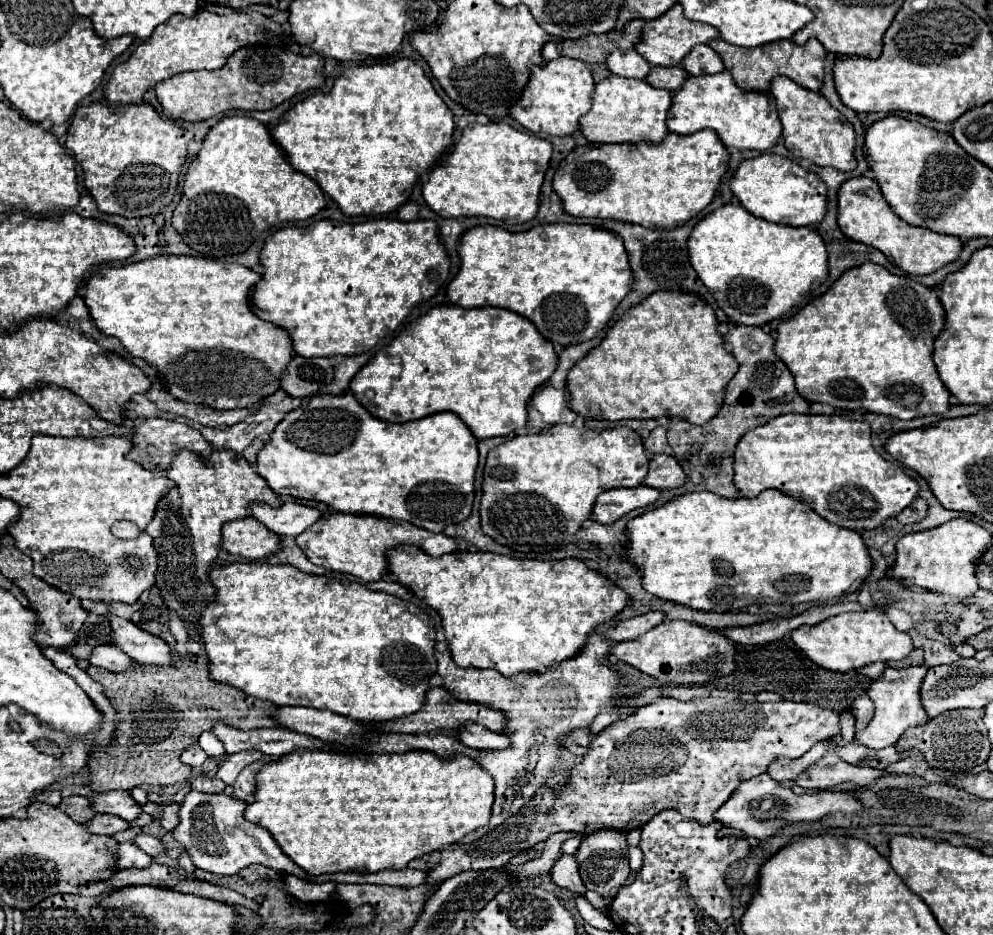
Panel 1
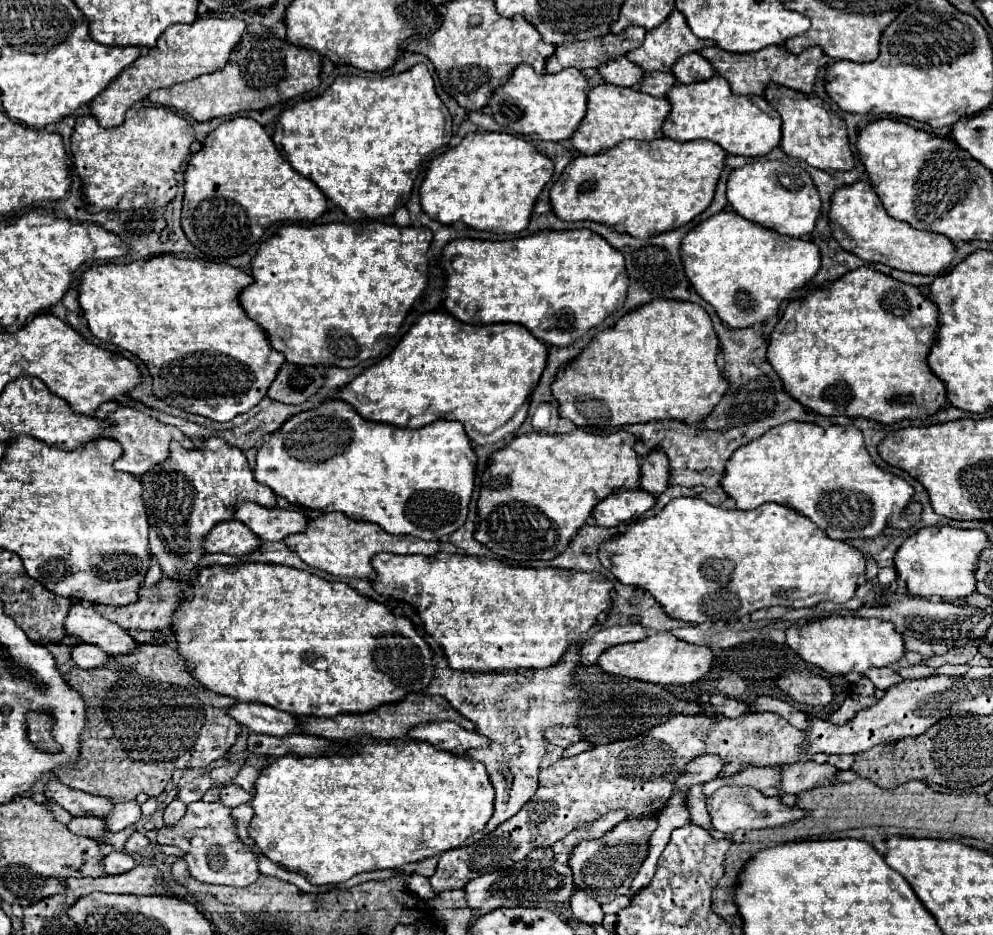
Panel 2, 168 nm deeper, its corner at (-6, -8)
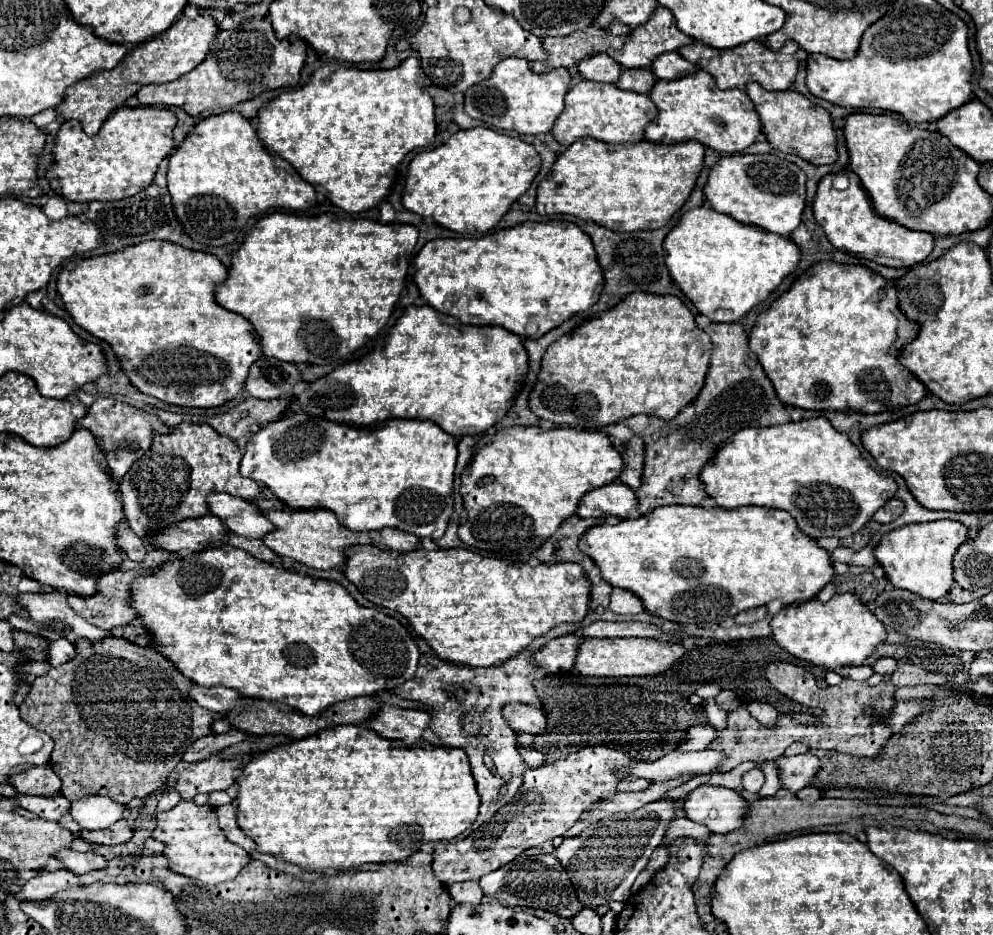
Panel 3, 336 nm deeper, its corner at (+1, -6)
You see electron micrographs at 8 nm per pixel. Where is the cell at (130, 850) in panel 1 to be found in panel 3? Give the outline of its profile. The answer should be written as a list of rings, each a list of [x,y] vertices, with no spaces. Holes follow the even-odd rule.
[[[58,850],[54,856],[62,862],[62,866],[74,874],[86,874],[92,870],[102,870],[106,866],[106,860],[94,852],[74,852],[74,850]]]

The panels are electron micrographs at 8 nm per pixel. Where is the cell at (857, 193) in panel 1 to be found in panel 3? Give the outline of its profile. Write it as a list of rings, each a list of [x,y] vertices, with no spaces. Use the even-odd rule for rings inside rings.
[[[854,172],[826,174],[816,190],[814,202],[812,202],[812,212],[816,222],[824,228],[828,240],[844,252],[856,254],[860,258],[872,260],[882,266],[892,266],[892,268],[912,268],[920,264],[922,260],[928,258],[928,254],[934,248],[934,238],[924,232],[912,232],[892,220],[886,220],[878,216]],[[832,178],[833,186],[832,186]],[[848,178],[850,178],[850,186]],[[848,187],[848,190],[843,190]],[[840,189],[840,190],[836,190]]]

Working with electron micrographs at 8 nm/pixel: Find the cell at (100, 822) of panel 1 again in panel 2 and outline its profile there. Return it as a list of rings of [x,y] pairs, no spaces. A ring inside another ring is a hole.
[[[79,816],[79,818],[73,818],[71,820],[71,826],[67,826],[73,834],[79,834],[79,836],[85,836],[85,838],[101,838],[103,834],[107,834],[107,824],[105,820],[101,818],[95,818],[95,816]]]

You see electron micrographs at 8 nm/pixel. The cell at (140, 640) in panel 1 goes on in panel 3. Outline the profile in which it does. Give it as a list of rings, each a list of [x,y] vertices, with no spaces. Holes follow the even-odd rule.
[[[58,588],[50,590],[50,592],[38,592],[38,594],[16,594],[16,602],[20,604],[22,610],[28,612],[28,618],[22,618],[18,614],[8,616],[6,620],[12,624],[14,630],[20,632],[28,632],[28,634],[36,634],[42,636],[46,640],[58,640],[58,638],[66,638],[68,642],[76,642],[78,638],[86,638],[90,642],[96,642],[100,638],[106,636],[104,630],[92,626],[90,622],[84,622],[84,618],[80,618],[78,614],[74,614],[66,602],[66,594]]]

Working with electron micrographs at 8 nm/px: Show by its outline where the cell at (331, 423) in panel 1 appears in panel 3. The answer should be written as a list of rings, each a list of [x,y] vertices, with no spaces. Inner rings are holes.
[[[290,414],[270,422],[252,434],[240,464],[240,474],[270,488],[270,492],[294,510],[326,508],[350,530],[400,528],[418,538],[438,540],[452,516],[452,484],[456,466],[456,440],[428,420],[388,420],[370,428],[344,426],[308,414]]]

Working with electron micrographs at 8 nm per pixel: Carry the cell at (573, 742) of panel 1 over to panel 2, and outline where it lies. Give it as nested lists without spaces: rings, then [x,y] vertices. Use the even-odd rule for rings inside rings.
[[[575,726],[575,728],[549,728],[549,732],[545,734],[545,738],[555,744],[555,746],[561,746],[561,748],[569,748],[571,744],[579,742],[581,740],[581,730]]]

